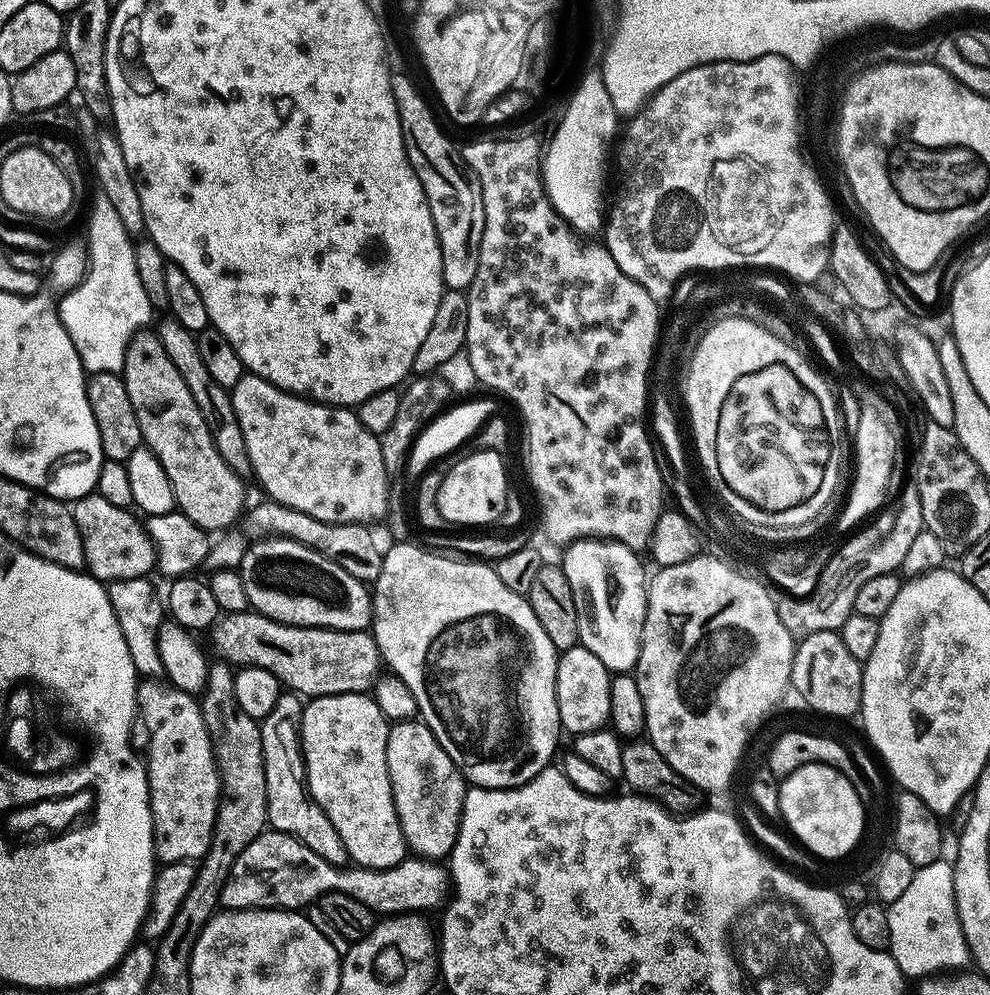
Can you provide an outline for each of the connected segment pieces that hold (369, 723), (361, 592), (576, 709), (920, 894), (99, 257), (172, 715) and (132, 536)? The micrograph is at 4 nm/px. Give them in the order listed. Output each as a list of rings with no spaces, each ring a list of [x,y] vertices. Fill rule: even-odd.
[[[351,692],[350,694],[334,694],[333,696],[313,696],[305,703],[304,713],[300,719],[300,746],[304,753],[304,771],[306,773],[306,783],[308,792],[321,810],[326,814],[326,818],[330,818],[330,822],[334,822],[334,830],[338,830],[338,838],[342,838],[342,842],[348,851],[348,859],[353,865],[362,868],[389,868],[398,862],[406,859],[406,845],[404,835],[402,834],[402,826],[398,822],[398,814],[394,806],[394,798],[392,797],[392,787],[390,786],[390,774],[386,766],[386,742],[388,741],[388,729],[390,721],[382,714],[382,710],[378,710],[375,699],[371,695],[362,692]]]
[[[268,538],[245,551],[238,569],[249,605],[272,620],[283,624],[297,624],[303,628],[333,628],[334,630],[365,631],[372,622],[372,594],[363,580],[346,574],[338,562],[318,554],[313,548],[302,546],[299,540]]]
[[[577,646],[560,652],[556,661],[556,697],[560,727],[573,737],[605,727],[610,714],[610,671],[590,652]]]
[[[941,858],[917,868],[909,888],[887,909],[889,918],[888,948],[905,977],[932,978],[937,974],[952,974],[957,970],[967,969],[964,967],[970,964],[968,942],[962,932],[956,909],[953,865],[949,861],[947,864],[946,860]]]
[[[97,195],[97,200],[92,204],[92,217],[88,220],[88,240],[86,239],[86,247],[88,253],[88,267],[84,276],[76,288],[59,297],[59,321],[62,327],[70,334],[70,342],[74,342],[74,350],[78,350],[78,358],[82,362],[85,373],[91,374],[94,372],[115,372],[117,374],[123,373],[124,363],[126,362],[127,348],[130,342],[135,338],[137,332],[147,329],[149,327],[148,319],[151,318],[154,312],[154,306],[150,302],[150,298],[146,294],[146,290],[142,290],[142,278],[138,278],[138,266],[134,266],[134,240],[128,232],[127,228],[123,226],[122,221],[118,218],[117,210],[114,210],[113,203],[104,195]]]
[[[144,678],[136,686],[136,703],[142,724],[152,731],[148,740],[148,801],[152,807],[152,837],[157,861],[199,862],[212,845],[216,810],[220,807],[220,770],[212,753],[212,739],[204,725],[199,699],[173,688],[160,678]]]
[[[97,491],[70,504],[78,534],[82,534],[84,568],[101,582],[122,578],[148,576],[156,568],[156,546],[148,537],[147,529],[131,515],[127,508],[113,506]]]

